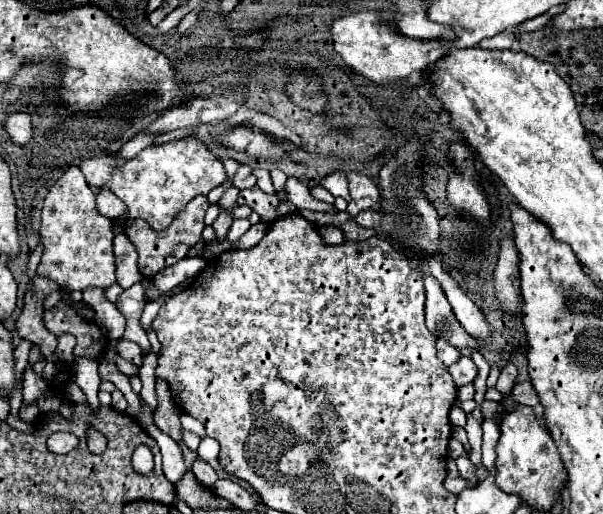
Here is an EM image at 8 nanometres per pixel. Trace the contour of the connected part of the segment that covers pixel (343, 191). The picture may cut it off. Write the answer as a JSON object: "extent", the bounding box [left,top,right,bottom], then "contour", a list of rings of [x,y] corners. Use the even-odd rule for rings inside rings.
{"extent":[320,173,350,203],"contour":[[[332,173],[332,175],[328,175],[320,185],[322,185],[322,187],[326,187],[334,197],[344,197],[344,199],[350,203],[348,179],[344,177],[344,173]]]}

